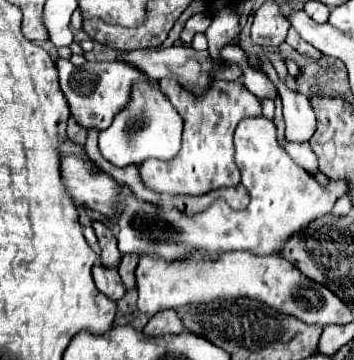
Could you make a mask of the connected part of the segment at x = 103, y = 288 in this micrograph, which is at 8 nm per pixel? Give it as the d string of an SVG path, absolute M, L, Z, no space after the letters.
M95 264L93 266L93 280L95 280L97 290L115 302L125 294L125 286L121 284L117 268L105 268L103 264Z

